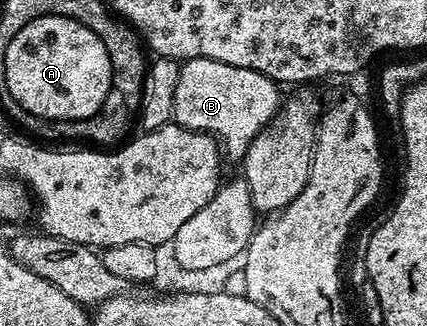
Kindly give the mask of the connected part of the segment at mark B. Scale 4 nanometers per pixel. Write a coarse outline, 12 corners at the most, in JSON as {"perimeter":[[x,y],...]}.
{"perimeter":[[186,58],[172,121],[240,163],[277,117],[263,72]]}

